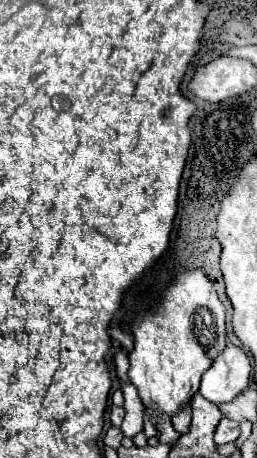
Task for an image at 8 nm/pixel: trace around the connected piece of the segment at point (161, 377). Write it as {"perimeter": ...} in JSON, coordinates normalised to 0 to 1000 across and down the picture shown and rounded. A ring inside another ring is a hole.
{"perimeter":[[[720,592],[634,640],[619,675],[541,688],[518,710],[525,758],[502,771],[502,828],[533,845],[541,867],[595,928],[619,906],[673,910],[720,880],[743,880],[774,854],[790,810],[829,797],[883,749],[875,670],[837,662],[837,631],[790,592]]]}

